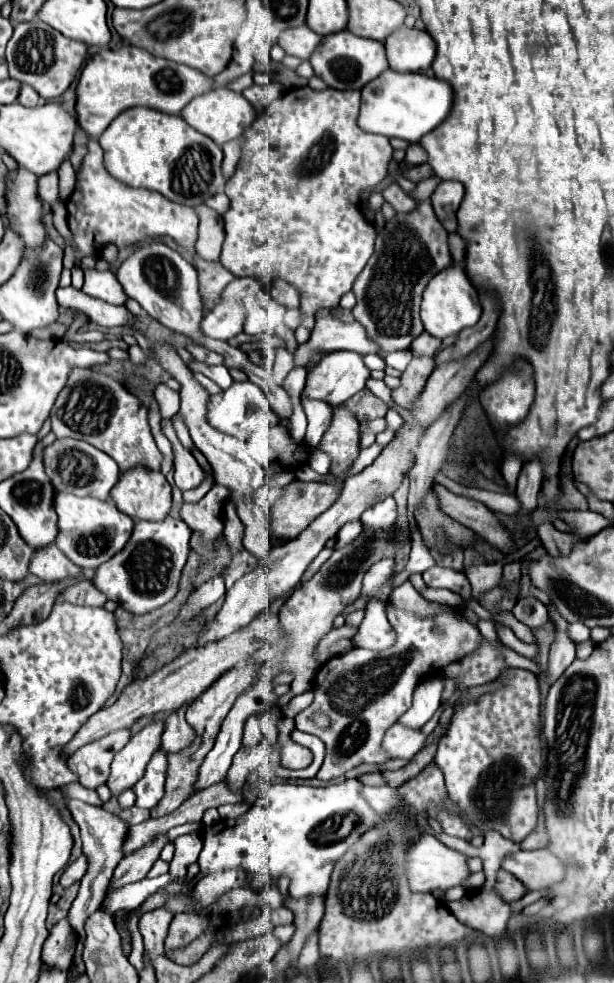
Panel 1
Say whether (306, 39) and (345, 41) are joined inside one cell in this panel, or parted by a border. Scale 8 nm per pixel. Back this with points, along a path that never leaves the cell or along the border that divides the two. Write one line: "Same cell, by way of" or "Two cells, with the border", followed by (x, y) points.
Two cells, with the border (309, 61), (310, 57), (314, 55), (315, 50), (319, 47), (322, 37)

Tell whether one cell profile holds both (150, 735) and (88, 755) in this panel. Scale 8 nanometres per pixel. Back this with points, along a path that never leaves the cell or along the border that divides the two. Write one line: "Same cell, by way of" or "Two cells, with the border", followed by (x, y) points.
Two cells, with the border (106, 784), (111, 773), (110, 767), (113, 763), (113, 760), (115, 759), (115, 756), (127, 745), (127, 742), (129, 742), (130, 737)

